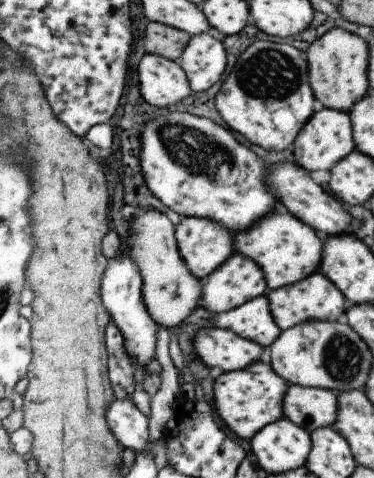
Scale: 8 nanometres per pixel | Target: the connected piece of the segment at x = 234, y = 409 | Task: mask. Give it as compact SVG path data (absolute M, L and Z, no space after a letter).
M255 362L245 370L223 372L215 381L211 391L219 417L237 436L249 441L267 425L286 417L284 397L290 382L281 377L271 363Z

